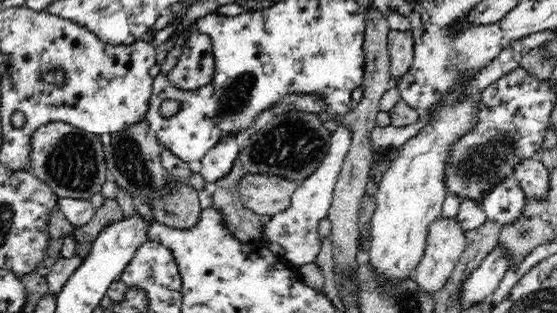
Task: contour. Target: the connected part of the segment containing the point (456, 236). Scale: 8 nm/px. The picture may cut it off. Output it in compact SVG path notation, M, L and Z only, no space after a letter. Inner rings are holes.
M439 217L427 228L425 252L412 278L425 292L441 290L466 249L465 230L456 217Z

